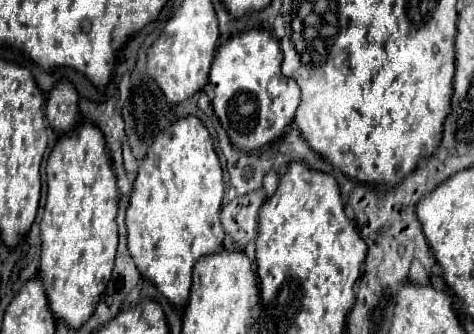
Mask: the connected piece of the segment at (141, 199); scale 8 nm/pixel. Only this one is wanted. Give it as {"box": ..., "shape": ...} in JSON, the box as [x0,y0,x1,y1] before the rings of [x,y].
{"box":[125,116,225,304],"shape":[[[185,116],[157,134],[157,140],[149,146],[145,160],[137,170],[133,182],[133,192],[125,216],[125,226],[129,234],[129,254],[135,260],[143,278],[149,278],[157,290],[173,304],[185,304],[191,288],[191,270],[195,262],[223,248],[225,232],[219,222],[219,206],[223,200],[223,174],[221,164],[213,148],[213,140],[195,116]]]}

